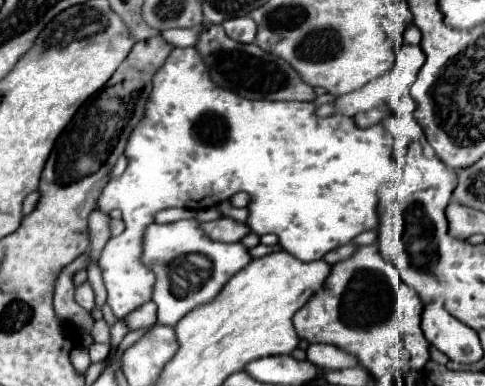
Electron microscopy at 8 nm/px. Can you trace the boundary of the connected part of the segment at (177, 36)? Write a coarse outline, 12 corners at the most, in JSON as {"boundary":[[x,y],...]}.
{"boundary":[[202,27],[168,29],[162,37],[174,47],[198,43]]}

